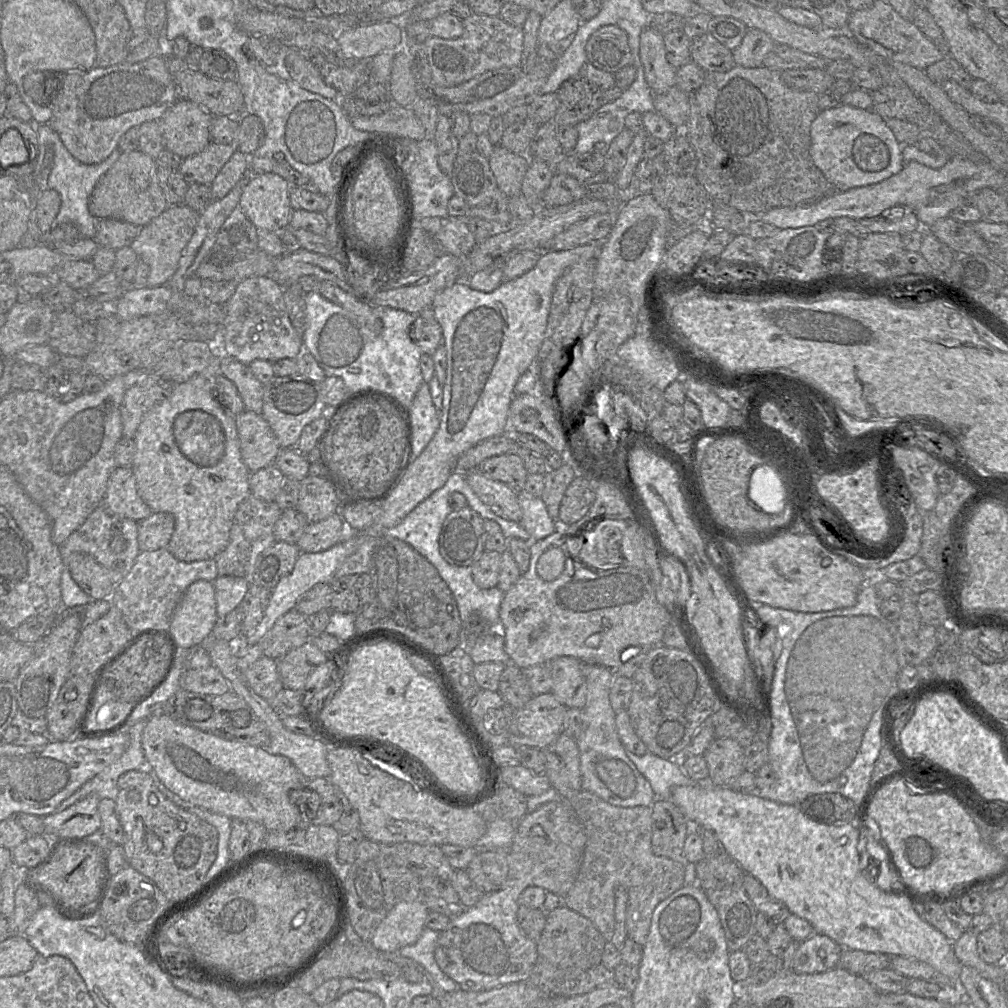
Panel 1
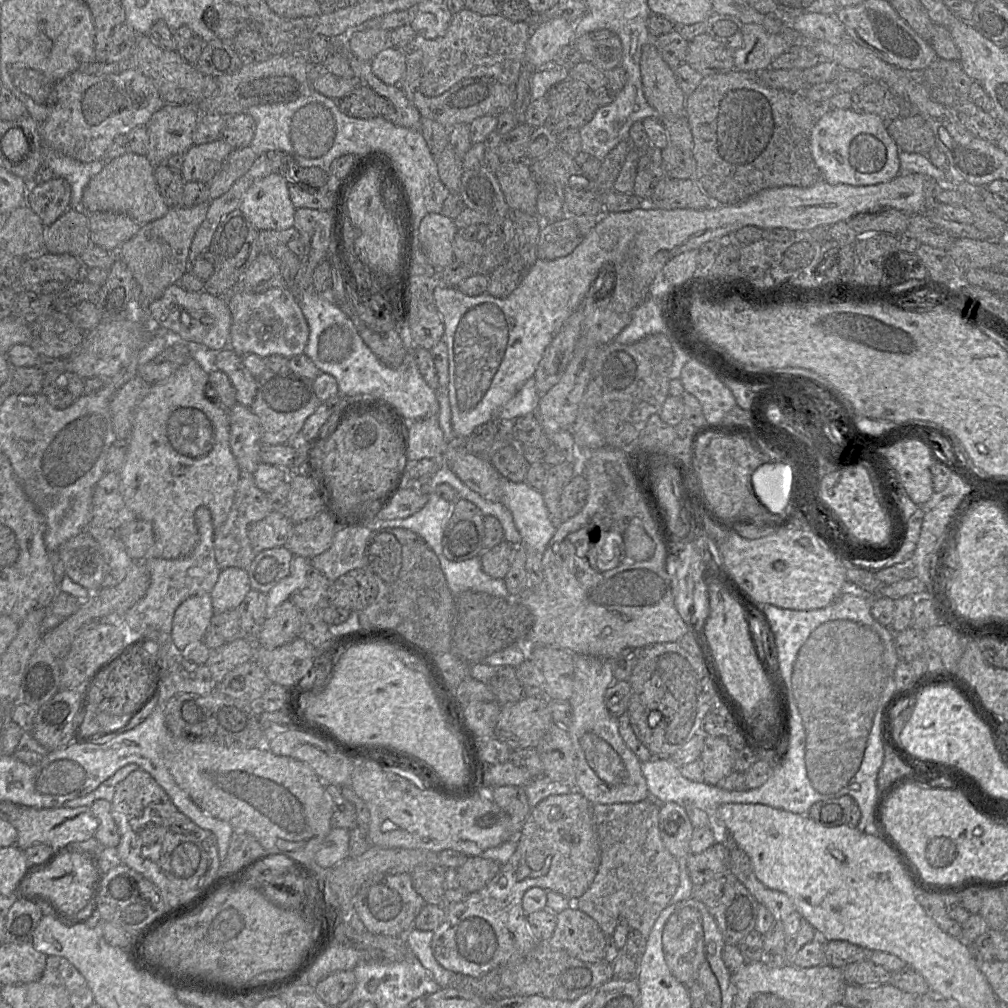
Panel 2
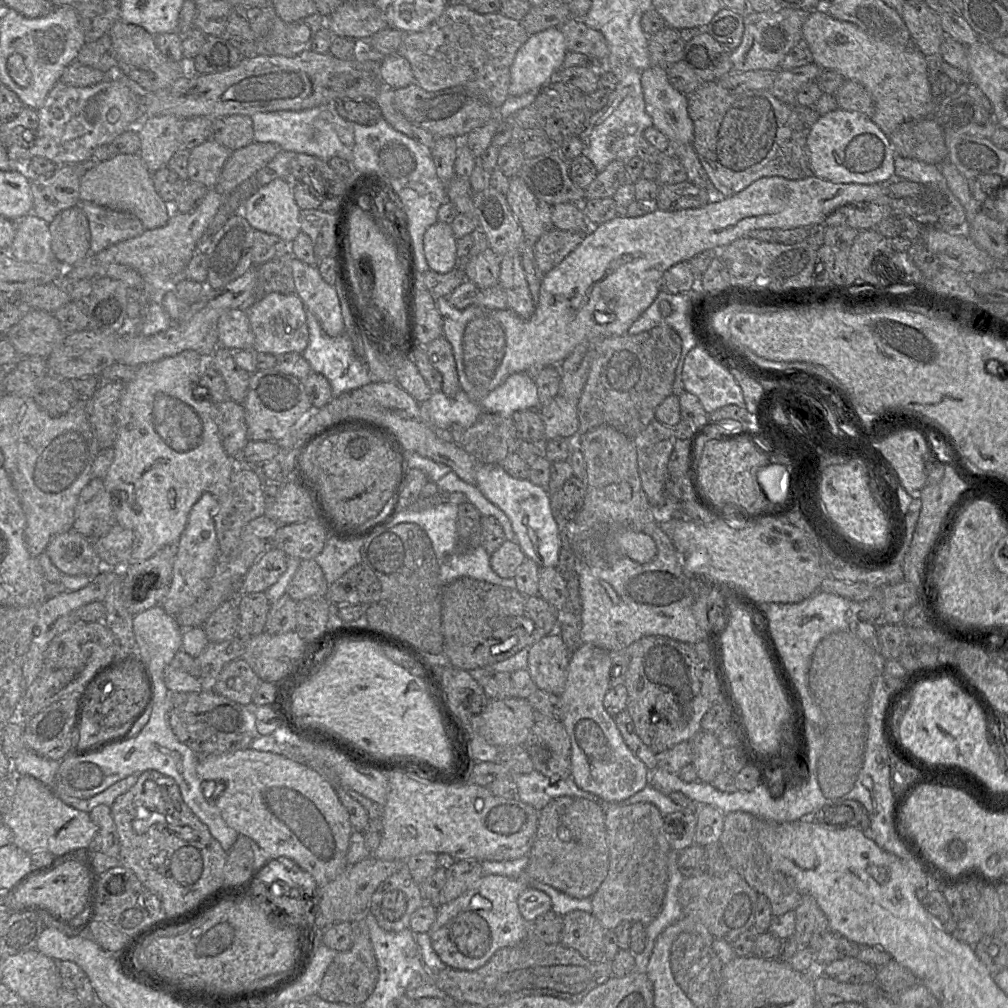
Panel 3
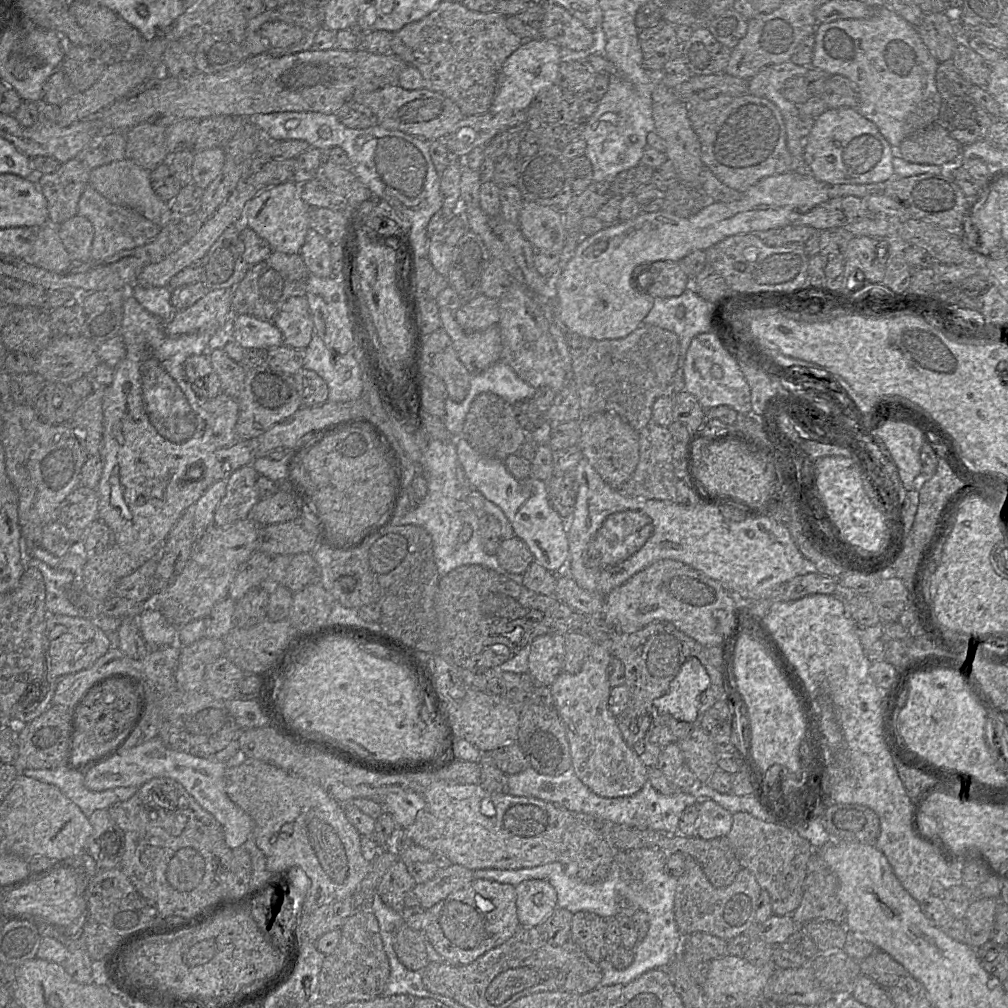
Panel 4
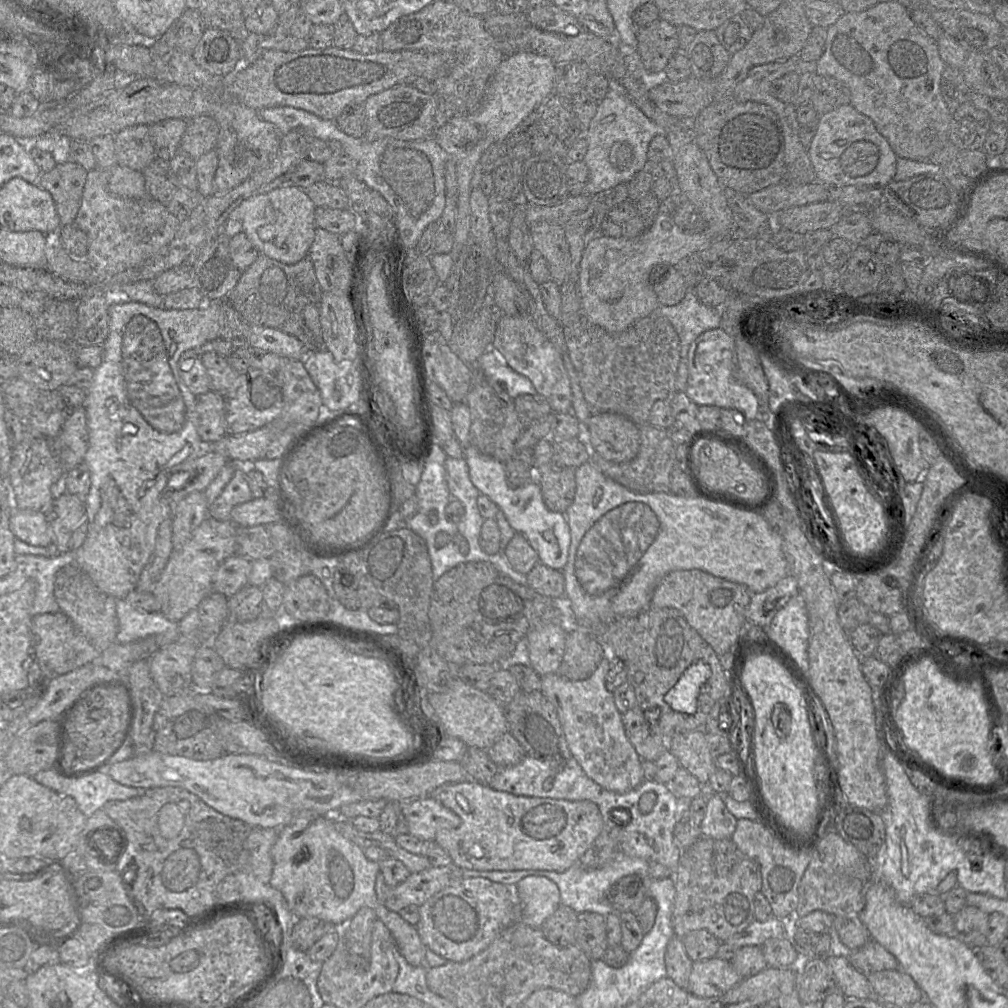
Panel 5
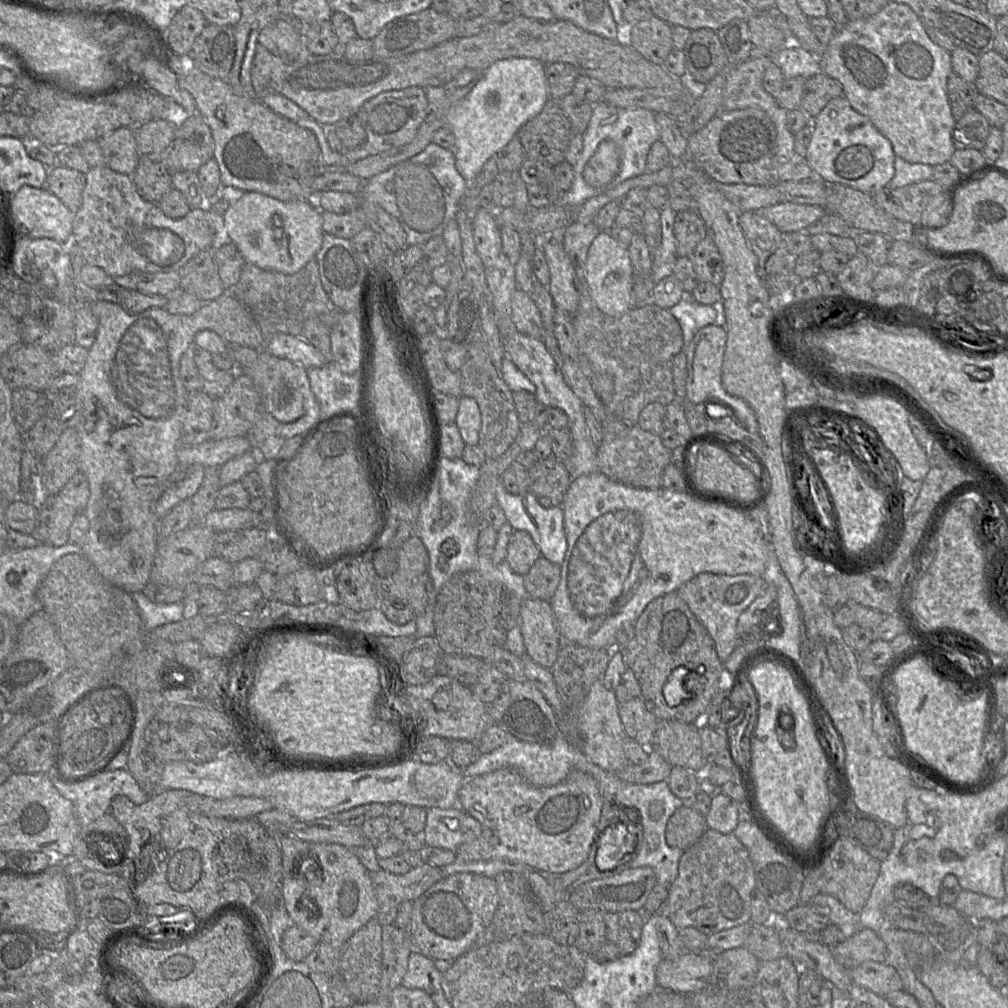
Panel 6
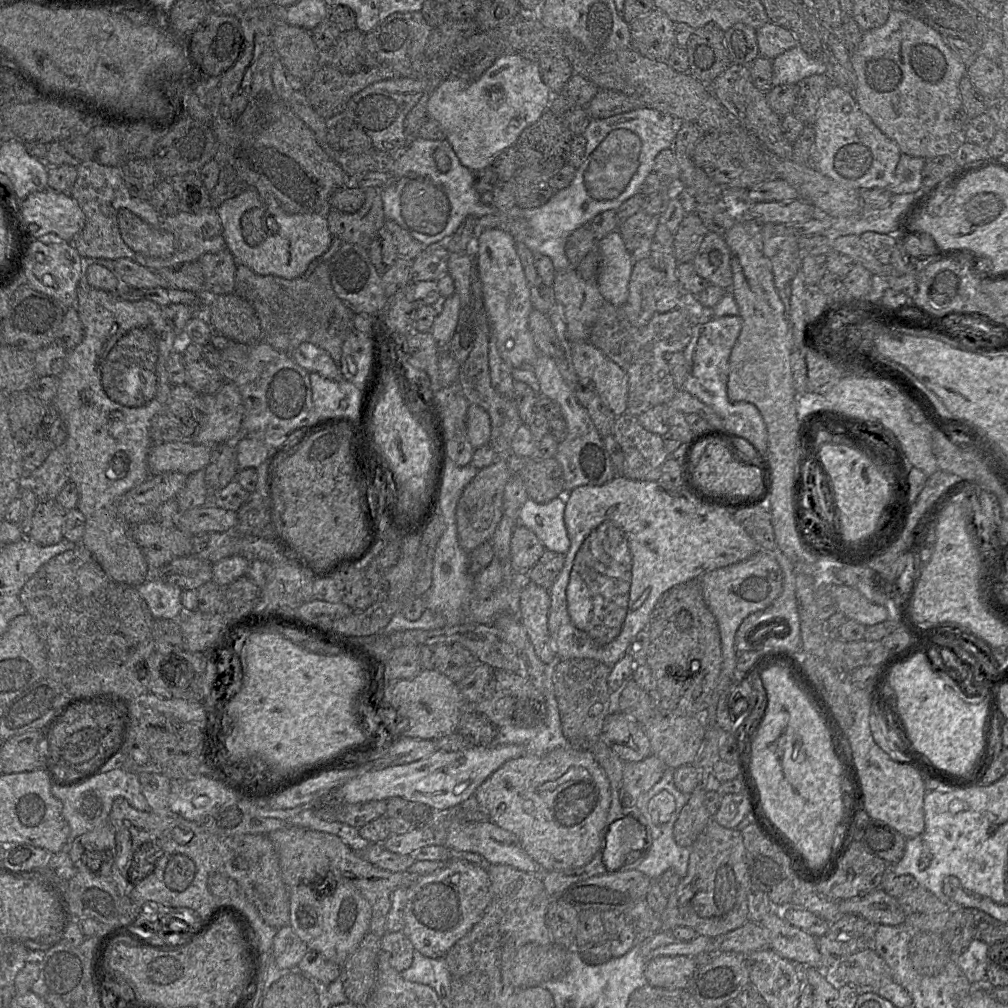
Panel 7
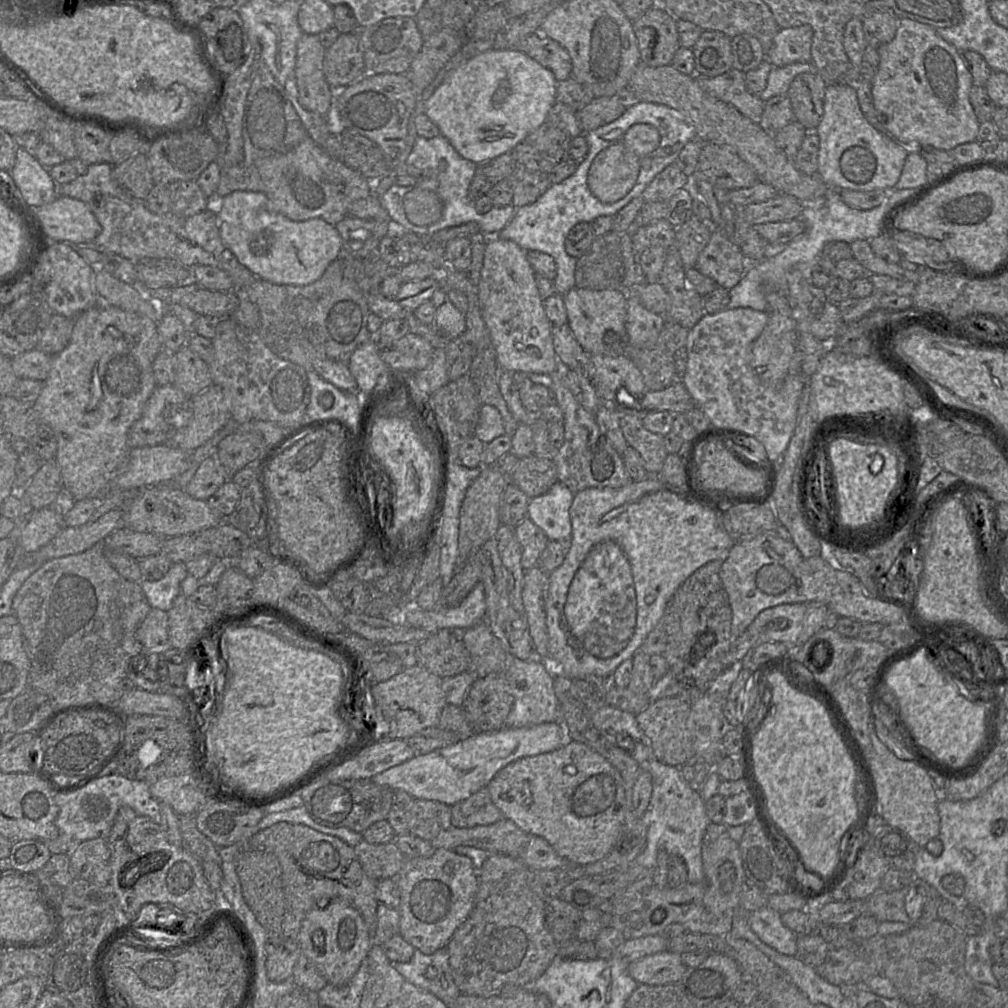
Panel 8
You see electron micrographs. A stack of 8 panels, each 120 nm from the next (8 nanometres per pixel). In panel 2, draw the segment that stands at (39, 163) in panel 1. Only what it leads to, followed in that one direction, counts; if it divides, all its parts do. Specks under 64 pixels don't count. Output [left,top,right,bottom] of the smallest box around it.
[43,145,104,211]

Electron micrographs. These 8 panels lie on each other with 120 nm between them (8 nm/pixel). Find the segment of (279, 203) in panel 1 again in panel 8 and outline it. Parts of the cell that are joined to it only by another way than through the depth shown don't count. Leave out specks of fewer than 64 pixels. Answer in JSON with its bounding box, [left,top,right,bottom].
[217,190,342,285]

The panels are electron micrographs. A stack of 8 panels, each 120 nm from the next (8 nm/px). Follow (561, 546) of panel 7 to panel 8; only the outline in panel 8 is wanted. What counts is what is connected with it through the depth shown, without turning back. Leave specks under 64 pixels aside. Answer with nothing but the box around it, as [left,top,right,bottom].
[527,481,573,541]

